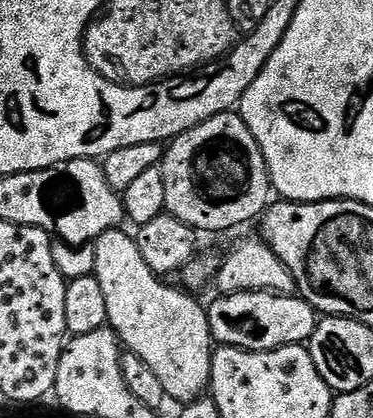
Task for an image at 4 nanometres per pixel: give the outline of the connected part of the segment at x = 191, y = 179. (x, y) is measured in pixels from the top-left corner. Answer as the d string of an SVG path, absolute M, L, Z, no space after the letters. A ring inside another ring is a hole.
M227 113L217 115L176 138L165 148L160 164L164 173L164 197L166 211L194 228L195 232L230 231L233 227L242 227L259 218L272 202L272 188L268 165L256 137L242 120L241 114Z

